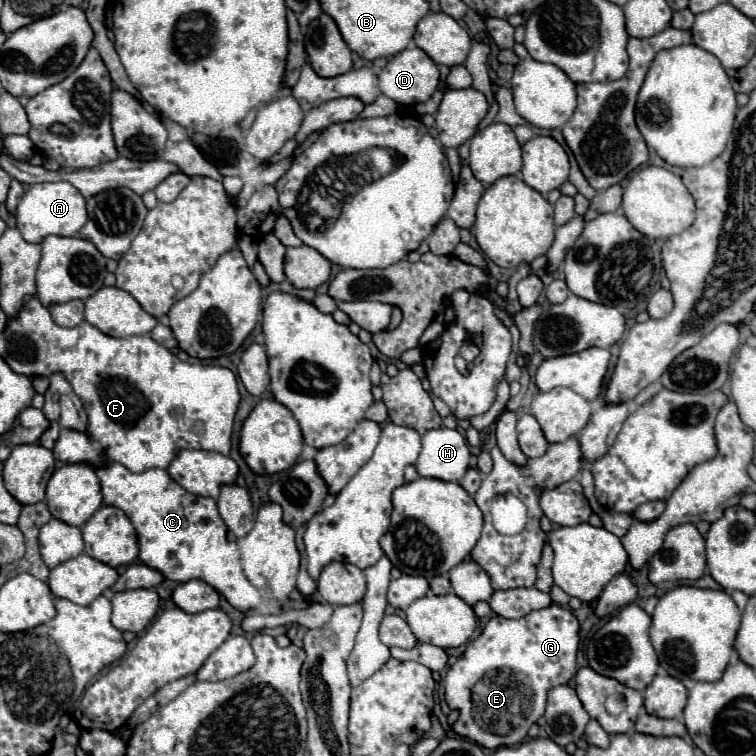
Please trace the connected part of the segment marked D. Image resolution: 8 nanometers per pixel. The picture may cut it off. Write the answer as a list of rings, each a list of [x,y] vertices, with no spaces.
[[[406,48],[396,54],[380,72],[380,92],[398,104],[426,102],[438,84],[434,60],[420,48]]]

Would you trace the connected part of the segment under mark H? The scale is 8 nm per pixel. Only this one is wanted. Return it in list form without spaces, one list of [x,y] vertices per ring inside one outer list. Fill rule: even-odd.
[[[450,428],[428,430],[422,436],[422,452],[416,460],[420,476],[444,482],[460,482],[468,470],[468,440]]]

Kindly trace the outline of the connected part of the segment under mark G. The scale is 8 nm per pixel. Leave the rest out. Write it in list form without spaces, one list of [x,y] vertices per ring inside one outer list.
[[[550,604],[546,608],[534,610],[522,618],[516,620],[506,620],[502,616],[492,616],[480,636],[468,644],[464,654],[448,668],[446,680],[444,680],[444,696],[446,704],[452,710],[458,710],[458,720],[454,722],[452,730],[472,742],[478,742],[484,748],[500,748],[500,746],[514,746],[522,742],[528,734],[530,726],[512,726],[512,732],[508,736],[494,736],[494,734],[484,734],[482,728],[474,722],[470,714],[470,688],[484,676],[486,670],[496,670],[496,668],[512,668],[516,672],[522,672],[530,678],[534,694],[536,694],[536,704],[540,710],[538,714],[532,716],[532,722],[536,722],[544,714],[544,700],[546,692],[552,686],[558,684],[568,684],[568,680],[576,674],[576,652],[578,652],[578,620],[568,608],[562,608],[558,604]]]

